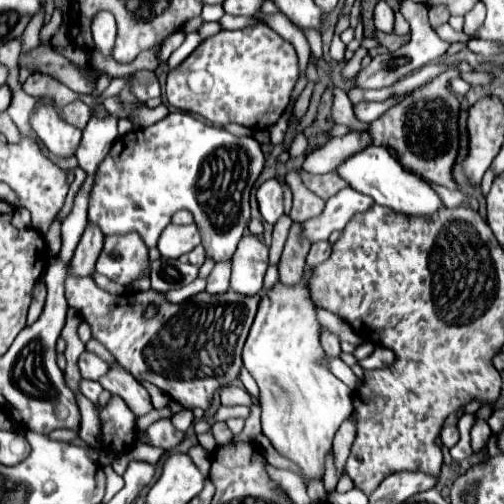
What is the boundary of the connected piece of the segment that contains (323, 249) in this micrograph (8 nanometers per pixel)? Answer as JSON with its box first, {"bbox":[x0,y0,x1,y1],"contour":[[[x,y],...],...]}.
{"bbox":[307,239,331,267],"contour":[[[325,239],[325,241],[317,241],[317,243],[311,247],[309,255],[307,255],[307,265],[309,265],[309,267],[317,267],[319,263],[323,263],[323,261],[329,257],[329,253],[331,253],[329,241],[327,241],[327,239]]]}

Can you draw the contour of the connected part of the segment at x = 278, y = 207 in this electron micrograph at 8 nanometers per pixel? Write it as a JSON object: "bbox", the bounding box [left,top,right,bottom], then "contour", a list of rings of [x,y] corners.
{"bbox":[257,179,283,225],"contour":[[[277,179],[265,181],[257,189],[257,201],[259,201],[259,211],[261,211],[263,219],[267,223],[275,225],[275,221],[283,215],[283,189],[281,189],[279,181]]]}

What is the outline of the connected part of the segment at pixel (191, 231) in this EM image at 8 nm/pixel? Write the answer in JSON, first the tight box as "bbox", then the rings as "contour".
{"bbox":[159,223,201,257],"contour":[[[195,223],[191,225],[167,225],[161,233],[159,239],[159,251],[163,257],[181,257],[185,253],[189,253],[191,249],[195,249],[201,243],[199,237],[199,229]]]}

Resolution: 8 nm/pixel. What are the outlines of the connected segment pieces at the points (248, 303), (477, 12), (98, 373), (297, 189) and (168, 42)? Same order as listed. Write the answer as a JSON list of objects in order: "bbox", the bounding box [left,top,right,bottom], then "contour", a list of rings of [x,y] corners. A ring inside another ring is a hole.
[{"bbox":[65,269,261,409],"contour":[[[69,269],[65,297],[71,307],[83,313],[83,319],[93,329],[93,337],[109,349],[119,365],[139,381],[157,385],[185,409],[207,409],[215,391],[231,385],[239,377],[239,369],[243,367],[241,351],[261,299],[259,295],[243,297],[231,289],[219,293],[219,297],[201,291],[183,303],[169,303],[155,289],[111,295],[99,289],[91,277],[71,277]],[[149,303],[155,303],[159,313],[147,321],[143,311]]]},{"bbox":[463,1,485,35],"contour":[[[479,1],[479,3],[465,15],[465,27],[463,27],[463,31],[465,31],[467,35],[473,35],[473,33],[479,29],[479,25],[483,25],[483,17],[485,17],[485,5]]]},{"bbox":[77,351,109,381],"contour":[[[85,351],[83,355],[79,355],[77,365],[79,365],[81,377],[83,379],[91,379],[91,381],[99,381],[109,371],[107,363],[101,357],[97,357],[95,353],[89,353],[89,351]]]},{"bbox":[285,169,325,221],"contour":[[[293,169],[285,175],[291,191],[293,191],[293,209],[291,209],[291,219],[293,221],[307,221],[311,217],[317,217],[323,207],[325,201],[319,199],[315,193],[311,193],[303,181],[301,181],[301,169]]]},{"bbox":[161,31,185,61],"contour":[[[175,31],[173,35],[169,35],[161,45],[161,61],[167,61],[169,55],[183,43],[183,39],[185,39],[185,31]]]}]

